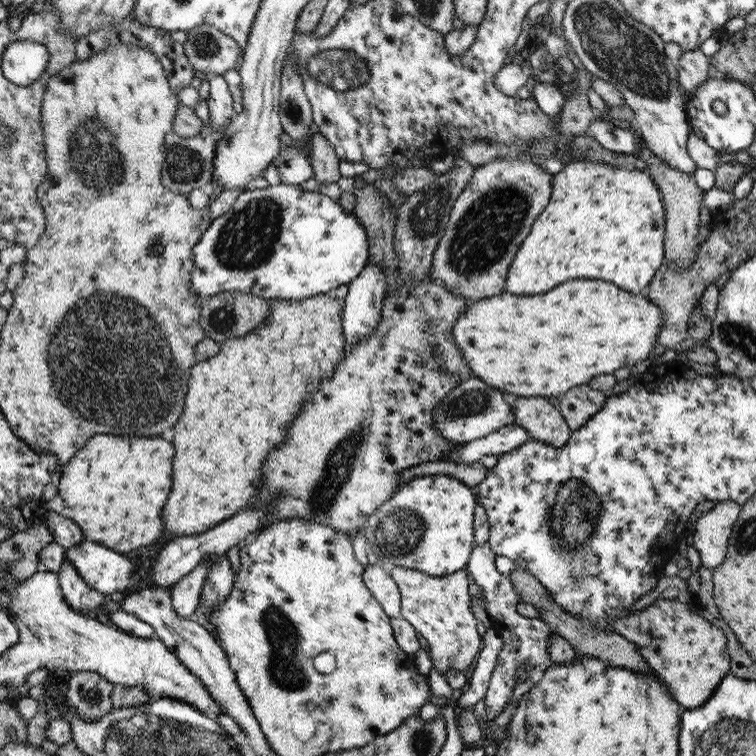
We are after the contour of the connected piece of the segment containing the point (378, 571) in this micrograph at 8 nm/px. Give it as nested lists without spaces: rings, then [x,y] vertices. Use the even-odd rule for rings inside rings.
[[[379,562],[368,565],[363,572],[363,581],[372,596],[391,618],[401,616],[401,594],[399,586]]]

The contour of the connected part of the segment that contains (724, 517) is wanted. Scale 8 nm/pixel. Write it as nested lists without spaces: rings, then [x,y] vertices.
[[[717,501],[710,511],[698,517],[696,523],[692,526],[689,544],[693,545],[698,551],[698,554],[700,554],[701,566],[714,569],[724,562],[726,542],[728,542],[728,538],[732,534],[730,528],[736,522],[740,511],[741,505],[736,502]]]

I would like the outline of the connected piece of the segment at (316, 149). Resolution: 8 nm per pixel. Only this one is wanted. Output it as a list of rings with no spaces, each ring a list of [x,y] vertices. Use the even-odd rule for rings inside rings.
[[[320,132],[315,133],[311,137],[311,158],[315,179],[319,183],[338,183],[341,178],[339,172],[340,160],[335,154],[334,148],[330,142],[324,138]]]

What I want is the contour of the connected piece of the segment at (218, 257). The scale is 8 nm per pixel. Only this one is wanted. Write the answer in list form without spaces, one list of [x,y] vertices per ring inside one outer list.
[[[277,182],[268,188],[262,190],[246,190],[236,198],[232,208],[218,219],[213,219],[212,225],[205,234],[202,234],[201,240],[197,246],[194,246],[194,267],[191,286],[193,292],[201,298],[207,299],[220,293],[235,293],[256,295],[267,300],[270,299],[288,299],[300,300],[312,297],[316,294],[333,293],[338,287],[348,285],[360,271],[368,264],[368,235],[362,224],[358,221],[355,214],[345,212],[340,206],[339,201],[330,199],[327,195],[320,193],[307,192],[296,186],[286,185]]]

